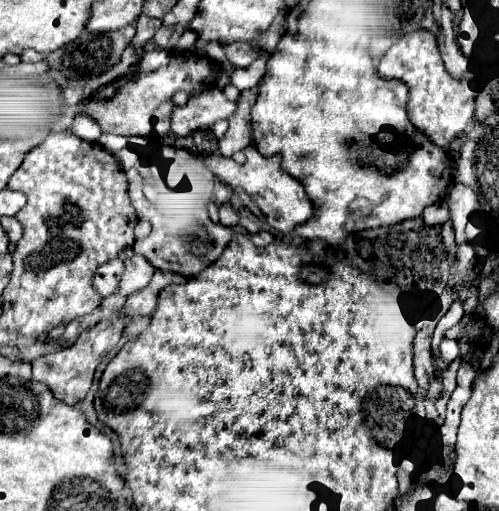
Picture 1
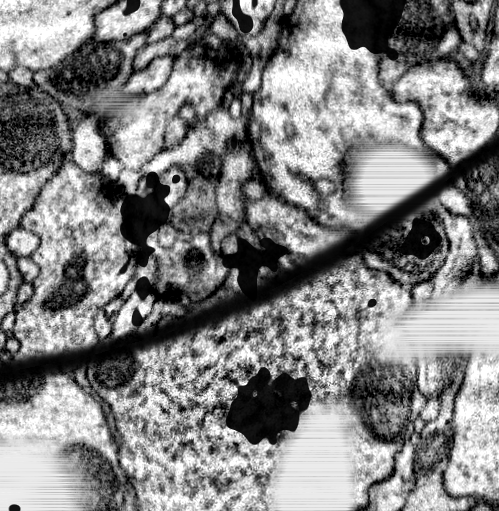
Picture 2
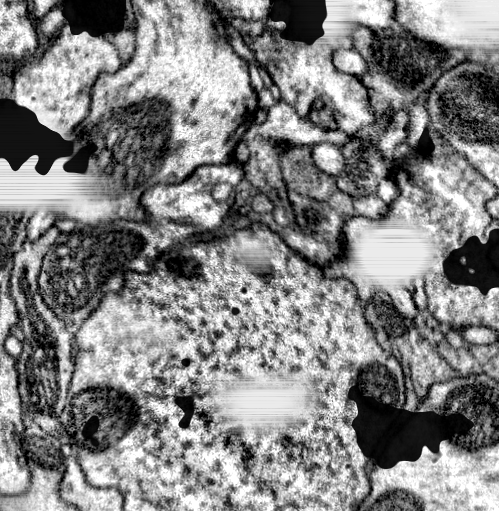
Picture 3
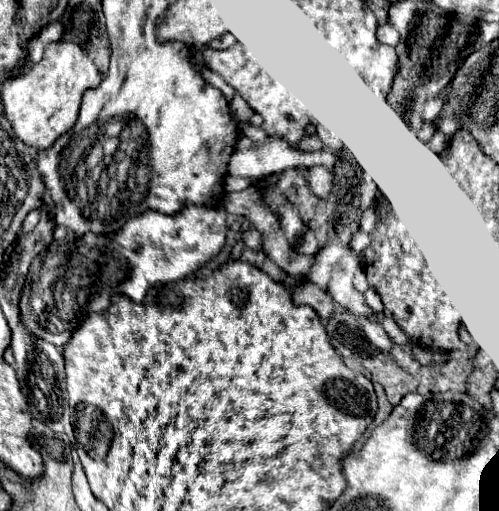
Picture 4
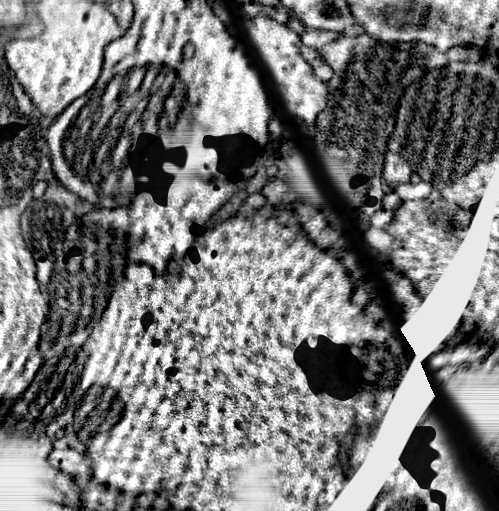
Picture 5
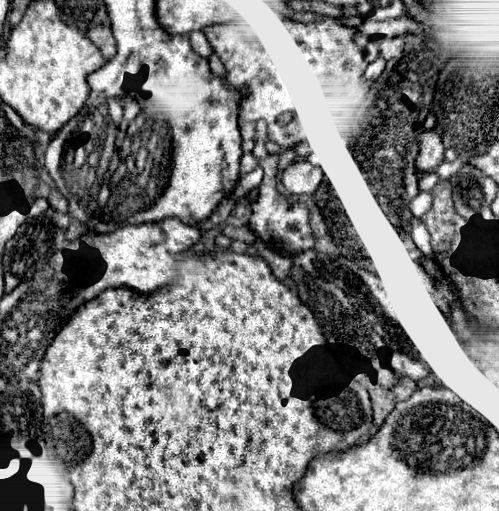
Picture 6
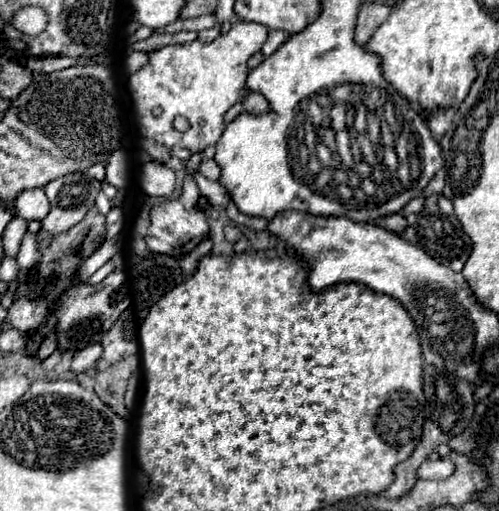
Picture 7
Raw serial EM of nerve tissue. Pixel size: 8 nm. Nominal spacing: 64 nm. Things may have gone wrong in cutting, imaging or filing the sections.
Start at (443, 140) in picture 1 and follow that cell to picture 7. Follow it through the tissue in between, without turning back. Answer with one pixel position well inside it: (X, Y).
(433, 33)

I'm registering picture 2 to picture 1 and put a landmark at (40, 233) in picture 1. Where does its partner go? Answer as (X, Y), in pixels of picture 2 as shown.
(53, 274)

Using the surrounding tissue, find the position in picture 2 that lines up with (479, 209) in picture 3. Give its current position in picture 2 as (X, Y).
(43, 245)

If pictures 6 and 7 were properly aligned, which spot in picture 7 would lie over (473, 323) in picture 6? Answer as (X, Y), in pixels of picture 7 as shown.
(47, 328)

